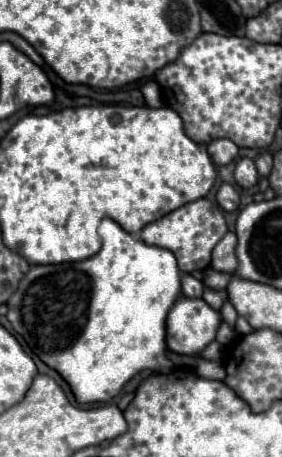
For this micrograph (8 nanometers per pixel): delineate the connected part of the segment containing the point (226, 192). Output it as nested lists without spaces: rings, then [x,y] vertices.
[[[221,184],[219,192],[217,192],[217,204],[225,210],[225,212],[233,212],[239,206],[239,194],[235,192],[235,188],[231,184]]]

